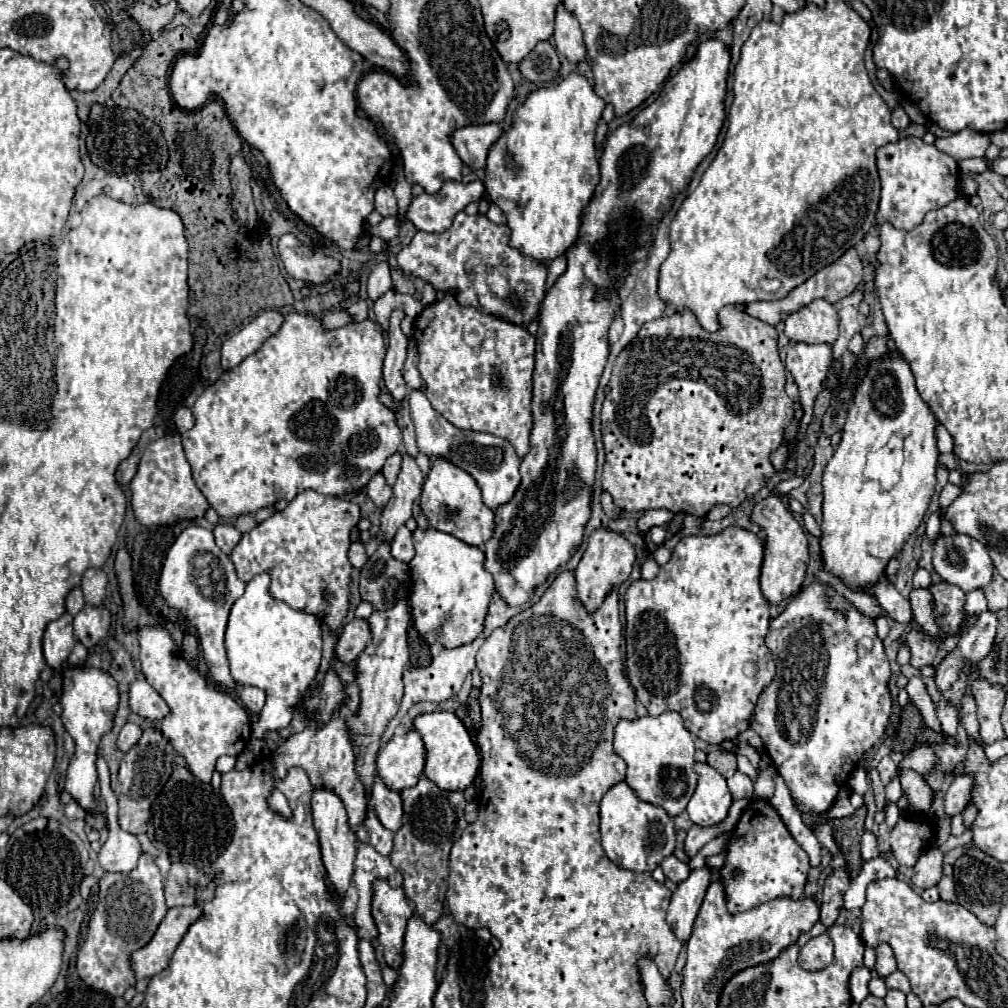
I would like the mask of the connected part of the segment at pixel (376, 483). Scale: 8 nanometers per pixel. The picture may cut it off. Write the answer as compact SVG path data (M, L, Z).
M381 472L379 474L375 474L373 476L373 480L367 484L367 496L373 500L373 504L377 506L377 508L383 508L387 502L389 502L389 498L391 498L391 488L385 484L385 478L381 476Z

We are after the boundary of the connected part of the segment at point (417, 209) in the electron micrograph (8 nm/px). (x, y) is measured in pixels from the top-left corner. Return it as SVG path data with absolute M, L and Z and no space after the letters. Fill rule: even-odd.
M447 180L437 194L423 192L413 196L407 208L407 220L423 232L445 232L451 226L453 216L469 202L479 200L483 192L485 186L481 180L469 184Z

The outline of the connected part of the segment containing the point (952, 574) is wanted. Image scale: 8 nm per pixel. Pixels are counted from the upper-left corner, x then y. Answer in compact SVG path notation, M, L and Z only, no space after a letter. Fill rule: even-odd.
M955 534L955 536L943 536L933 544L933 568L935 568L935 574L941 576L941 580L957 584L963 592L971 592L991 582L993 560L985 544L981 544L979 540L973 540L971 536Z

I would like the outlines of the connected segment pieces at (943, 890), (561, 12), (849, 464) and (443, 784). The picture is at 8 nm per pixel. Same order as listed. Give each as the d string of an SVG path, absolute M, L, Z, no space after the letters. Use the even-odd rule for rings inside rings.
M949 864L943 866L943 878L941 882L937 884L939 888L939 894L945 902L957 902L957 896L955 896L955 882L953 882L953 868Z
M557 6L555 12L555 34L553 34L557 52L561 52L567 60L571 62L581 62L585 60L585 44L583 44L583 34L577 18L563 6Z
M893 350L889 352L887 356L881 356L877 360L873 360L867 368L867 374L863 376L863 382L861 386L857 388L855 392L855 398L853 398L853 404L849 408L849 414L847 414L847 422L843 426L843 438L833 454L833 458L829 460L825 472L823 472L823 524L821 524L821 556L823 556L823 568L827 572L831 572L833 576L841 578L845 586L849 586L851 590L857 590L861 586L867 586L871 588L877 580L879 580L879 574L885 570L887 562L899 554L901 546L905 544L905 540L917 530L917 526L921 524L923 520L923 514L929 506L929 500L935 492L935 470L937 470L937 464L939 464L939 450L937 450L937 436L935 436L935 426L937 426L937 418L933 416L933 410L929 408L929 404L925 404L925 400L921 400L917 388L915 388L915 378L913 378L913 372L909 368L909 364L905 362L905 358ZM869 458L877 460L877 464L869 464Z
M431 712L431 714L417 716L413 724L415 724L415 730L421 734L427 750L425 776L431 782L435 782L441 790L449 790L449 792L455 792L455 790L463 792L467 786L471 786L479 772L481 758L479 758L477 746L473 744L461 720L451 712Z

